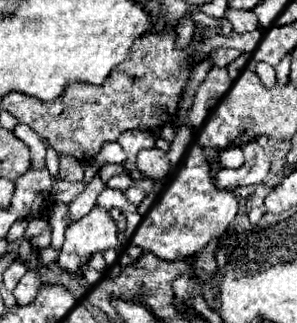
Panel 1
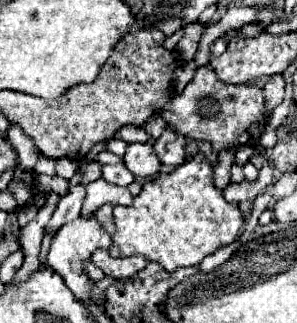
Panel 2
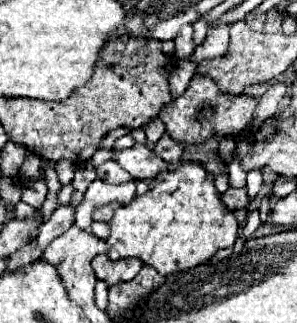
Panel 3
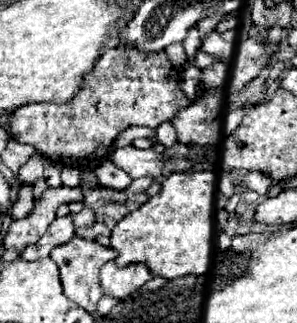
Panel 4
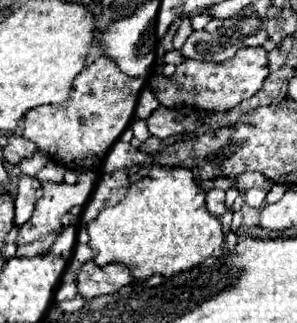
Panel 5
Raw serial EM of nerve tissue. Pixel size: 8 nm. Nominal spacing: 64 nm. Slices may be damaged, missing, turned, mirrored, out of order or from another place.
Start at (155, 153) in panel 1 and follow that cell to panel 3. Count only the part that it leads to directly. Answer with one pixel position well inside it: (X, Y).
(141, 163)

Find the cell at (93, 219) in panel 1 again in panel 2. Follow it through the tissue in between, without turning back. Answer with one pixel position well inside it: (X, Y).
(75, 244)

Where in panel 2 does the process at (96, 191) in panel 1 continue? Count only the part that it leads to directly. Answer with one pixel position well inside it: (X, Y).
(69, 208)

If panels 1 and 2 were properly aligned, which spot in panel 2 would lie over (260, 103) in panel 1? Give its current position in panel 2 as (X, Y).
(267, 109)

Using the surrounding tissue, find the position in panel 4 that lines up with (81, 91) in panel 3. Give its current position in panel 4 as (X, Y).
(90, 93)

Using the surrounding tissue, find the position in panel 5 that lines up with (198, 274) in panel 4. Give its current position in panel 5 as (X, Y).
(180, 270)

